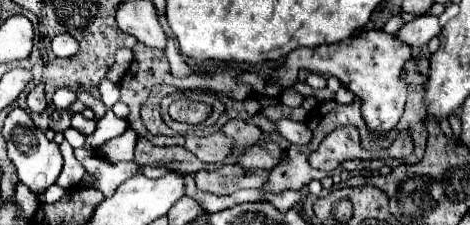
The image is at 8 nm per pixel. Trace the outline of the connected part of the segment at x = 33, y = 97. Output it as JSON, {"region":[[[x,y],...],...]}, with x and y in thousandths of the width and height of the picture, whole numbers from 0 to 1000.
{"region":[[[77,378],[64,413],[60,413],[60,484],[85,502],[98,476],[98,440],[94,440],[94,396],[85,378]]]}

